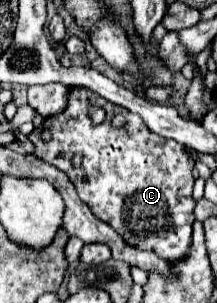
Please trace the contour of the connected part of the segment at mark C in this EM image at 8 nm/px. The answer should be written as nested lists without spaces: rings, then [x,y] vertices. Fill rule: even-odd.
[[[71,88],[67,108],[49,118],[49,124],[35,128],[29,138],[35,144],[35,156],[63,170],[91,212],[109,224],[127,244],[155,252],[167,262],[187,258],[191,250],[191,224],[195,222],[195,202],[191,198],[195,182],[191,170],[195,162],[179,142],[153,134],[139,116],[87,88]],[[91,106],[101,106],[107,112],[99,126],[89,116]],[[115,114],[127,118],[121,128],[111,126]],[[43,132],[49,132],[51,140],[43,140]],[[75,152],[83,154],[81,168],[71,168],[71,156]]]

